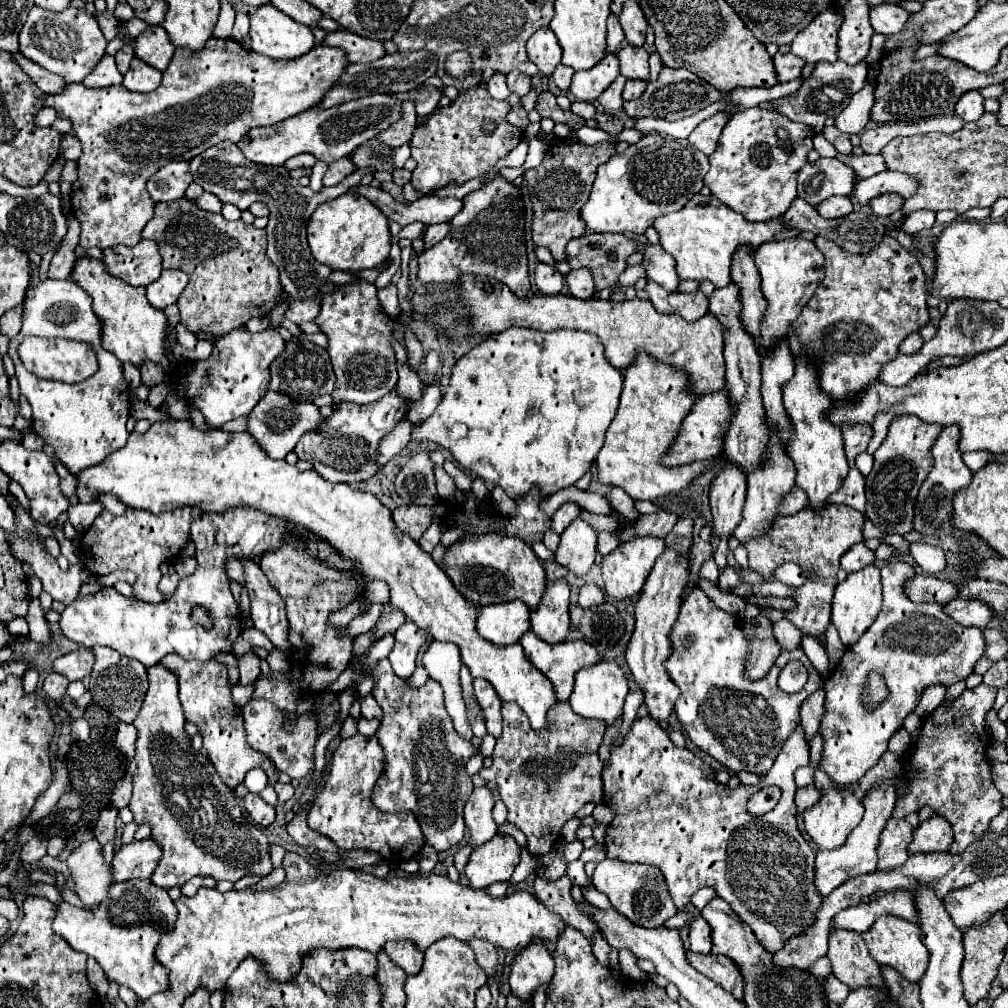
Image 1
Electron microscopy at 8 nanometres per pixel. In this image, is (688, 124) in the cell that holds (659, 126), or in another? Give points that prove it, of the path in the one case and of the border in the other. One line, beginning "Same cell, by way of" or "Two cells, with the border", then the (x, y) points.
Same cell, by way of (674, 128)

